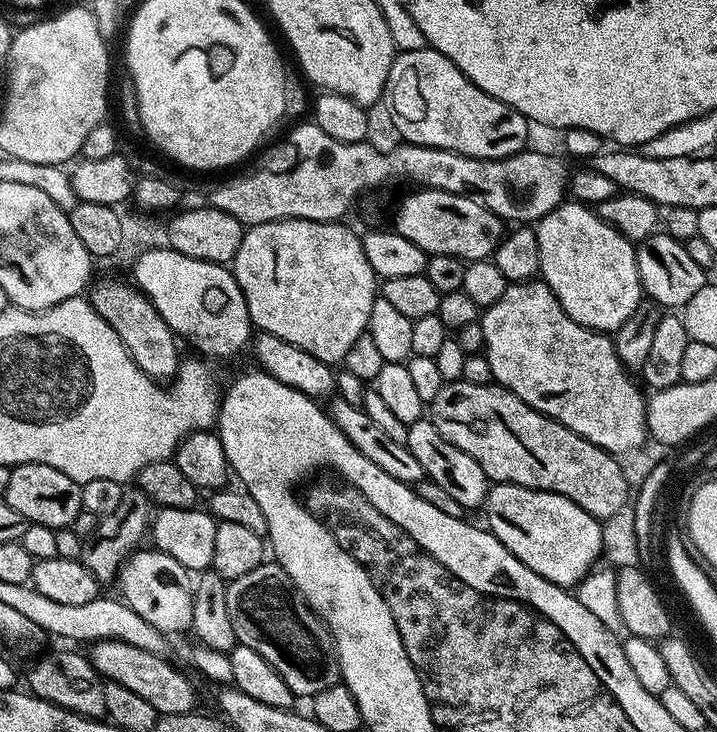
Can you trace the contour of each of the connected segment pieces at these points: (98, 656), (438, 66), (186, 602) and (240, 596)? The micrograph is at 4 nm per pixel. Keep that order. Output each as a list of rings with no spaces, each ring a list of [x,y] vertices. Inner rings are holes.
[[[97,640],[91,648],[92,665],[103,679],[118,682],[118,686],[127,686],[134,694],[146,698],[157,714],[186,714],[197,707],[195,686],[170,661],[163,660],[163,655],[138,650],[138,646],[130,646],[130,642],[117,640]]]
[[[423,48],[401,52],[390,66],[388,81],[384,87],[388,112],[392,115],[392,124],[400,131],[399,139],[409,144],[421,144],[427,148],[454,150],[458,154],[466,154],[470,158],[506,158],[525,151],[528,144],[528,128],[530,122],[518,110],[506,106],[498,98],[486,94],[450,58],[446,58],[438,50]]]
[[[155,546],[133,552],[124,561],[124,567],[120,570],[119,584],[121,592],[119,595],[124,603],[132,607],[134,614],[146,618],[146,622],[150,622],[154,630],[171,634],[171,632],[187,633],[191,629],[194,580],[188,569],[182,566],[182,562],[170,558],[170,554],[161,552]]]
[[[279,562],[259,564],[250,574],[229,580],[227,585],[226,610],[230,614],[230,626],[234,626],[236,643],[262,654],[282,674],[282,682],[290,686],[293,697],[311,698],[318,690],[341,683],[332,631],[313,612],[311,603],[300,597],[301,589]]]

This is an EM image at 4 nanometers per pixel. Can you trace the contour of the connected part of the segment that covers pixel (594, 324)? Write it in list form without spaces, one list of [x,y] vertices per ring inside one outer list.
[[[565,202],[558,205],[554,210],[550,210],[550,214],[546,214],[541,220],[535,221],[536,237],[538,238],[538,254],[540,255],[540,276],[544,283],[550,286],[550,290],[558,298],[558,302],[562,306],[562,310],[566,310],[566,314],[570,314],[570,318],[574,322],[578,322],[582,326],[592,328],[596,332],[605,334],[615,333],[617,328],[622,326],[622,322],[626,322],[626,318],[630,318],[630,314],[634,314],[634,310],[639,308],[642,299],[642,289],[640,287],[640,279],[638,278],[638,262],[636,261],[636,250],[631,240],[628,240],[622,234],[618,234],[618,230],[614,230],[614,226],[610,226],[606,222],[602,222],[602,218],[596,213],[595,207],[579,202]]]

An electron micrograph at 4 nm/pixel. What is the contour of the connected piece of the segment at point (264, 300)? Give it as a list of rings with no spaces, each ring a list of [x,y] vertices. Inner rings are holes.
[[[275,220],[265,224],[253,224],[245,231],[242,246],[238,246],[238,254],[230,265],[230,271],[236,277],[238,286],[246,298],[248,317],[252,319],[253,325],[259,331],[274,334],[278,338],[306,350],[306,354],[314,354],[314,358],[333,366],[344,361],[346,350],[350,350],[350,346],[354,346],[354,341],[359,336],[367,333],[370,322],[370,306],[374,306],[374,302],[378,299],[378,277],[366,258],[366,250],[362,250],[362,239],[359,235],[355,236],[346,225],[347,223],[344,222],[330,220]]]

